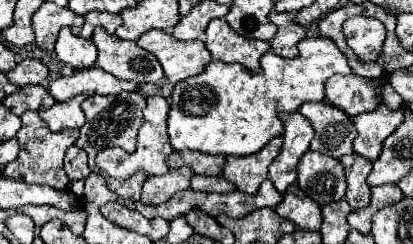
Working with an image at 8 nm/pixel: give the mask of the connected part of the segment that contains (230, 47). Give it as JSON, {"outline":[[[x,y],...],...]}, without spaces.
{"outline":[[[212,20],[206,28],[206,48],[212,52],[214,60],[220,62],[240,62],[252,72],[262,72],[260,58],[270,50],[270,42],[248,40],[236,34],[228,22]]]}

